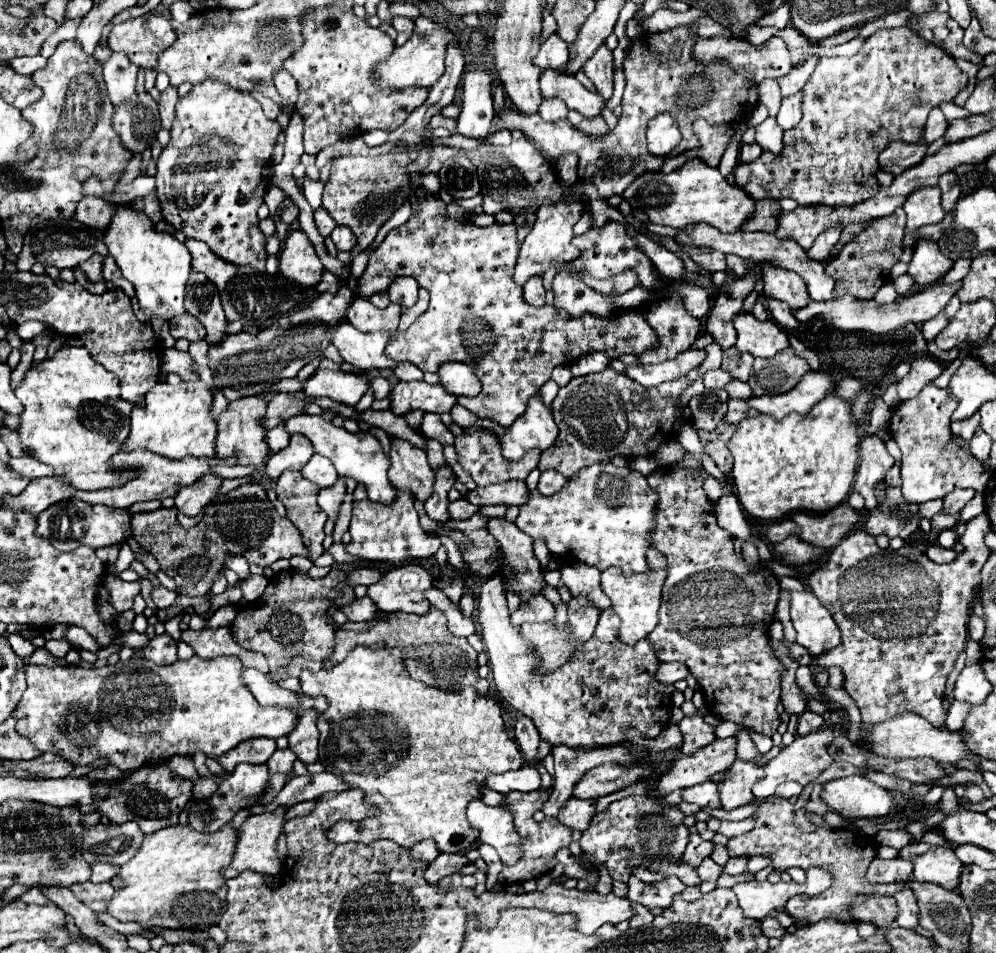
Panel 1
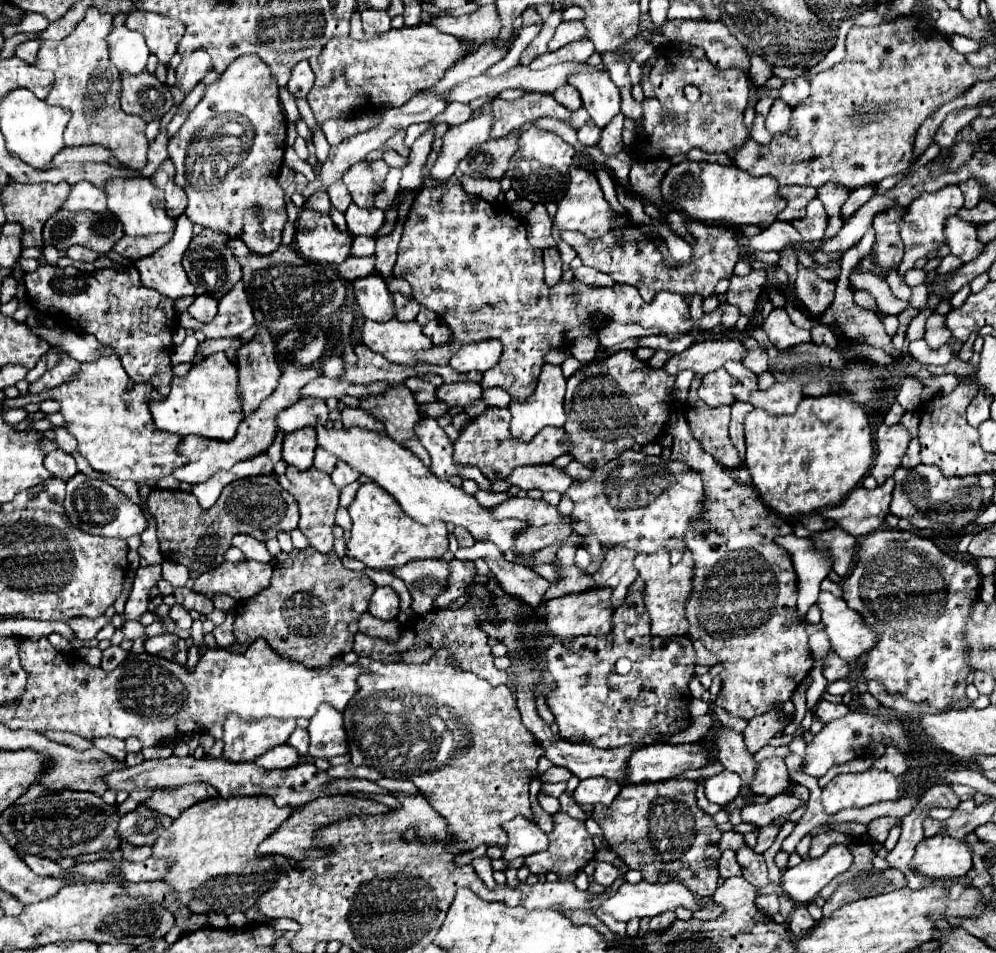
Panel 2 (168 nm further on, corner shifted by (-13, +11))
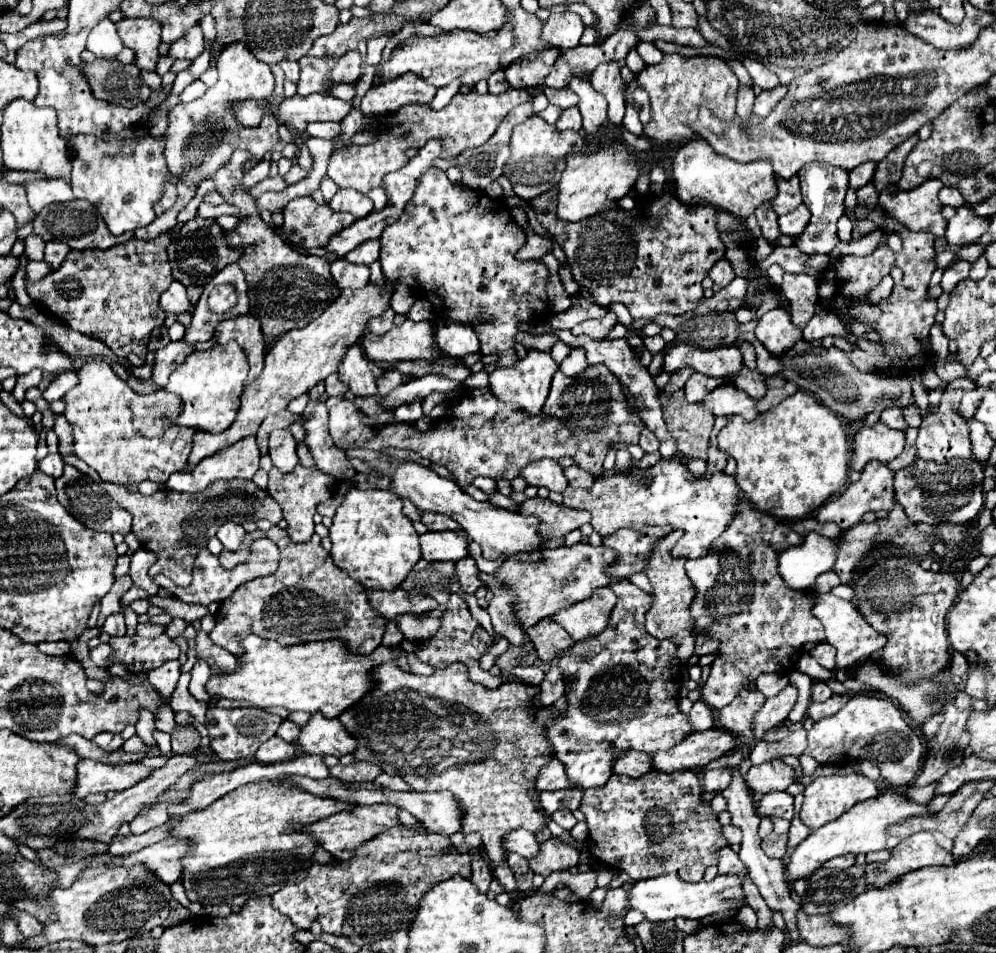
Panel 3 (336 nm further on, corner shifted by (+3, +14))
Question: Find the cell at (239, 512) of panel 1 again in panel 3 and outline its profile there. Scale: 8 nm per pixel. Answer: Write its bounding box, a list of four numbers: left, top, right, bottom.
[106,480,282,586]

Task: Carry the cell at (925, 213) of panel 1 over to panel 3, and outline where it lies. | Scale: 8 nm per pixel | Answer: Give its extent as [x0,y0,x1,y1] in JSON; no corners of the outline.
[878,180,944,238]

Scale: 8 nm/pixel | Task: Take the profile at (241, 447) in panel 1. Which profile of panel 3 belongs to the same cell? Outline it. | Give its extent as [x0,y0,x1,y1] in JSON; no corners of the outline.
[216,314,266,386]

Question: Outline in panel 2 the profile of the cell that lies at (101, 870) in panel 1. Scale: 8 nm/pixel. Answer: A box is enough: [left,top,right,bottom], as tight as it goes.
[122,843,152,861]

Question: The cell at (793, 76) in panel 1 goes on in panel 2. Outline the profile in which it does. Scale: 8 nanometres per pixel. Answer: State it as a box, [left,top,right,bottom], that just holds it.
[748,53,772,87]

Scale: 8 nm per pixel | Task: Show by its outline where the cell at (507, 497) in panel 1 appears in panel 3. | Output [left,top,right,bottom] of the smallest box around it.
[520,460,568,492]

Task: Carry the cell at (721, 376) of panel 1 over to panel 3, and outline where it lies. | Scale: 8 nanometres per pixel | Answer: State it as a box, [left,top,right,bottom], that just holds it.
[734,366,766,398]

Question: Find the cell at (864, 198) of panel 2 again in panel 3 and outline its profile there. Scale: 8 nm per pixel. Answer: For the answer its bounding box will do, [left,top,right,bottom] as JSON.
[848,162,876,190]

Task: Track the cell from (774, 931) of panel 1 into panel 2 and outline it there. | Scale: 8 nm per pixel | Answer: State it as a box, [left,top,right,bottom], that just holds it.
[788,905,816,937]

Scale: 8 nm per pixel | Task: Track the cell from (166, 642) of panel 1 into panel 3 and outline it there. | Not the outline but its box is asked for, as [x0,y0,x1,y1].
[110,634,180,672]

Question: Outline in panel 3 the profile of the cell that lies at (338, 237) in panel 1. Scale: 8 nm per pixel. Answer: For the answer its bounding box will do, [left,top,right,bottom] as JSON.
[330,188,374,218]

